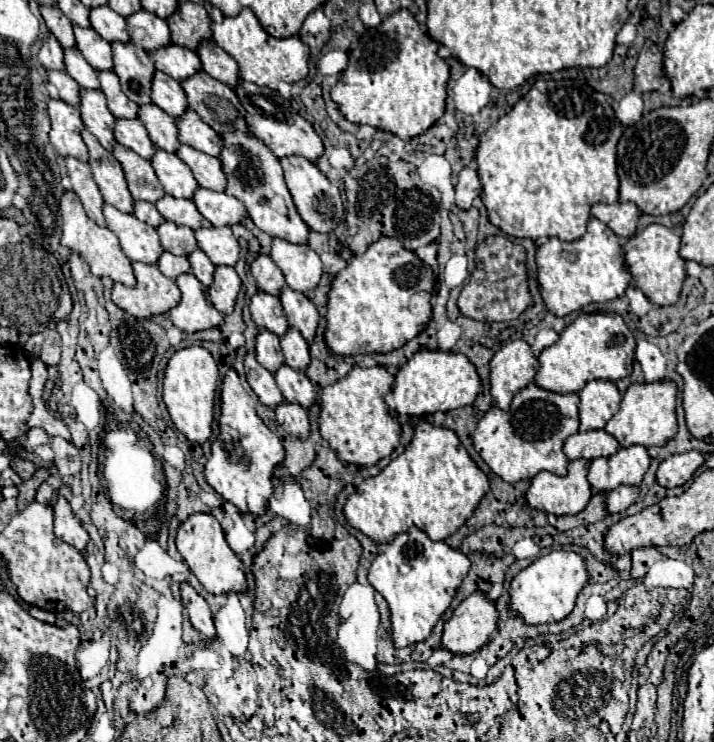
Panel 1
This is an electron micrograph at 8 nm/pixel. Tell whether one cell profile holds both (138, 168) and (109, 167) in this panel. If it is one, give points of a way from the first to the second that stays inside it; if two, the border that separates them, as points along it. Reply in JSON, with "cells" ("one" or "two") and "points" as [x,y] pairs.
{"cells":"two","points":[[111,151],[124,170],[128,189],[135,200]]}

